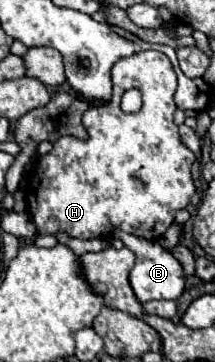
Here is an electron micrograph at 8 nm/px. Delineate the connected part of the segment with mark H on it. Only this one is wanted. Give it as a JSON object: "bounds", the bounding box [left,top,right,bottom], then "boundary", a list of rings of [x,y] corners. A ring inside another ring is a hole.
{"bounds":[27,51,195,241],"boundary":[[[139,51],[131,57],[119,59],[111,71],[111,77],[113,99],[109,103],[89,107],[83,115],[87,139],[77,139],[71,135],[59,137],[53,143],[53,149],[39,157],[39,165],[27,195],[29,213],[39,235],[57,235],[63,231],[75,239],[97,239],[111,235],[113,229],[121,229],[123,233],[139,235],[141,239],[159,241],[167,227],[175,221],[175,213],[185,207],[195,193],[191,177],[195,155],[181,141],[177,125],[173,123],[173,113],[177,109],[173,101],[177,77],[171,61],[159,51]],[[127,89],[141,91],[143,107],[139,113],[121,111],[121,95]]]}

